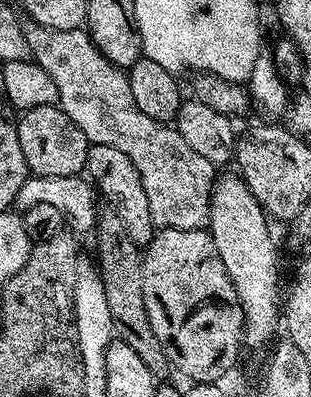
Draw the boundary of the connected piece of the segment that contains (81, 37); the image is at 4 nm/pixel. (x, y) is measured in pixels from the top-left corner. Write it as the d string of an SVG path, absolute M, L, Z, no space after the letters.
M28 21L23 24L23 29L29 56L38 66L46 69L46 73L50 73L54 89L58 89L58 105L66 113L66 117L70 117L70 121L74 121L74 125L78 125L78 129L86 133L89 144L114 145L114 149L126 153L126 157L134 161L134 169L138 169L138 177L142 179L142 189L146 189L146 202L150 205L153 228L173 227L191 231L207 228L208 206L212 200L212 185L218 174L217 168L195 149L190 149L190 145L186 145L182 133L178 133L175 126L146 117L146 113L142 113L142 109L134 105L134 93L130 93L127 74L114 66L96 48L84 27L55 31Z

